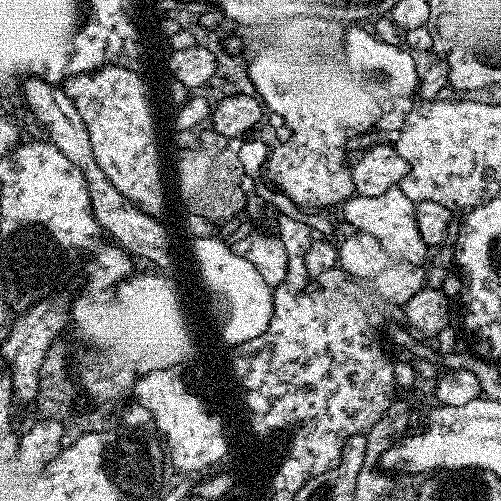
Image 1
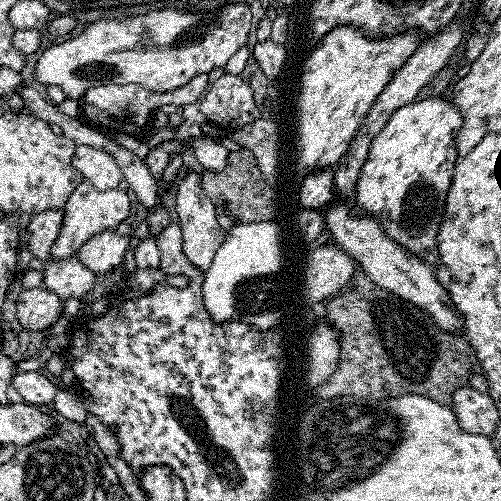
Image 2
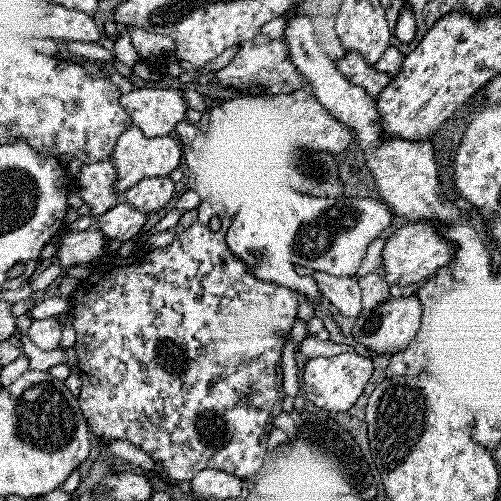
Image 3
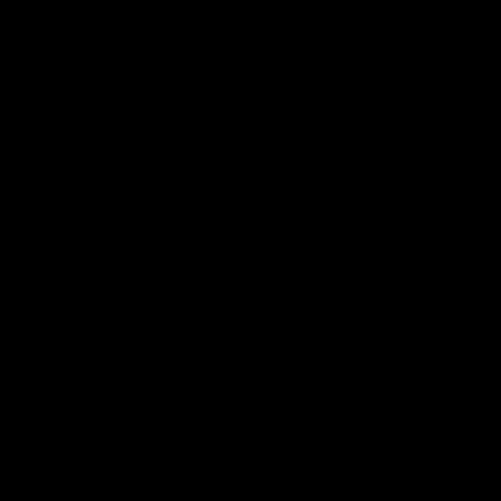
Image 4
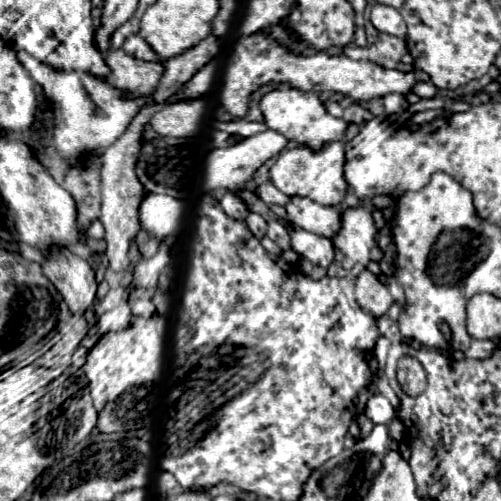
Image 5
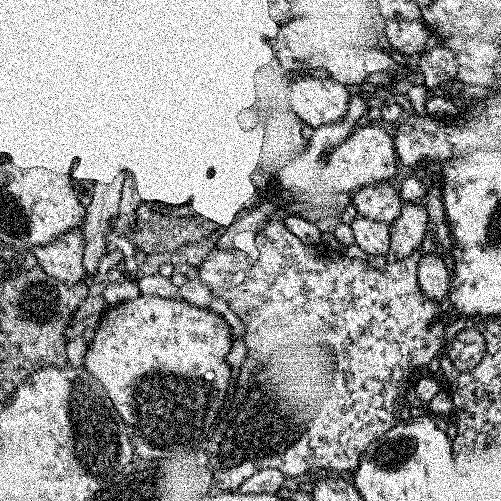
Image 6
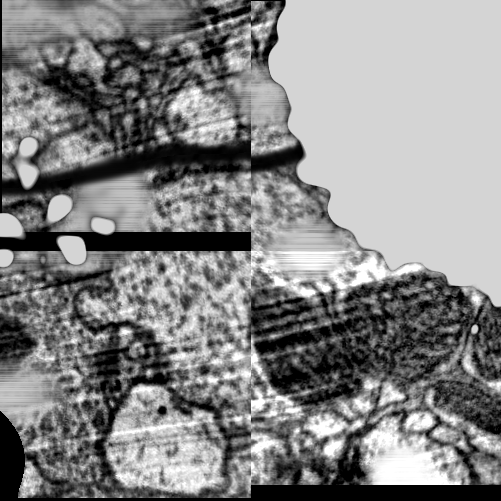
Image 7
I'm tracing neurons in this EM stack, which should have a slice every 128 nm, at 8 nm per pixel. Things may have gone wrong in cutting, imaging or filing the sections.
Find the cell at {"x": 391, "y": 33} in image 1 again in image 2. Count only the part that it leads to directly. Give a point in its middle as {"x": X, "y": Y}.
{"x": 61, "y": 25}

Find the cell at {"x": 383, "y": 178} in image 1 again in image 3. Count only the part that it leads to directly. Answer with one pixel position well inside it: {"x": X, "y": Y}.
{"x": 154, "y": 111}

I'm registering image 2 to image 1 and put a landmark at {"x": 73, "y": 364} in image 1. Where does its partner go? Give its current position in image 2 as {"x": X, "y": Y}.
{"x": 400, "y": 335}

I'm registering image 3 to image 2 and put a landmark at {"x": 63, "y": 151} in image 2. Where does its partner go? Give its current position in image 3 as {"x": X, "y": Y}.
{"x": 107, "y": 97}

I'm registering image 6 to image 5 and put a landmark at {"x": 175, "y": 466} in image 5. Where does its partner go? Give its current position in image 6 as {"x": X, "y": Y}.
{"x": 280, "y": 463}

